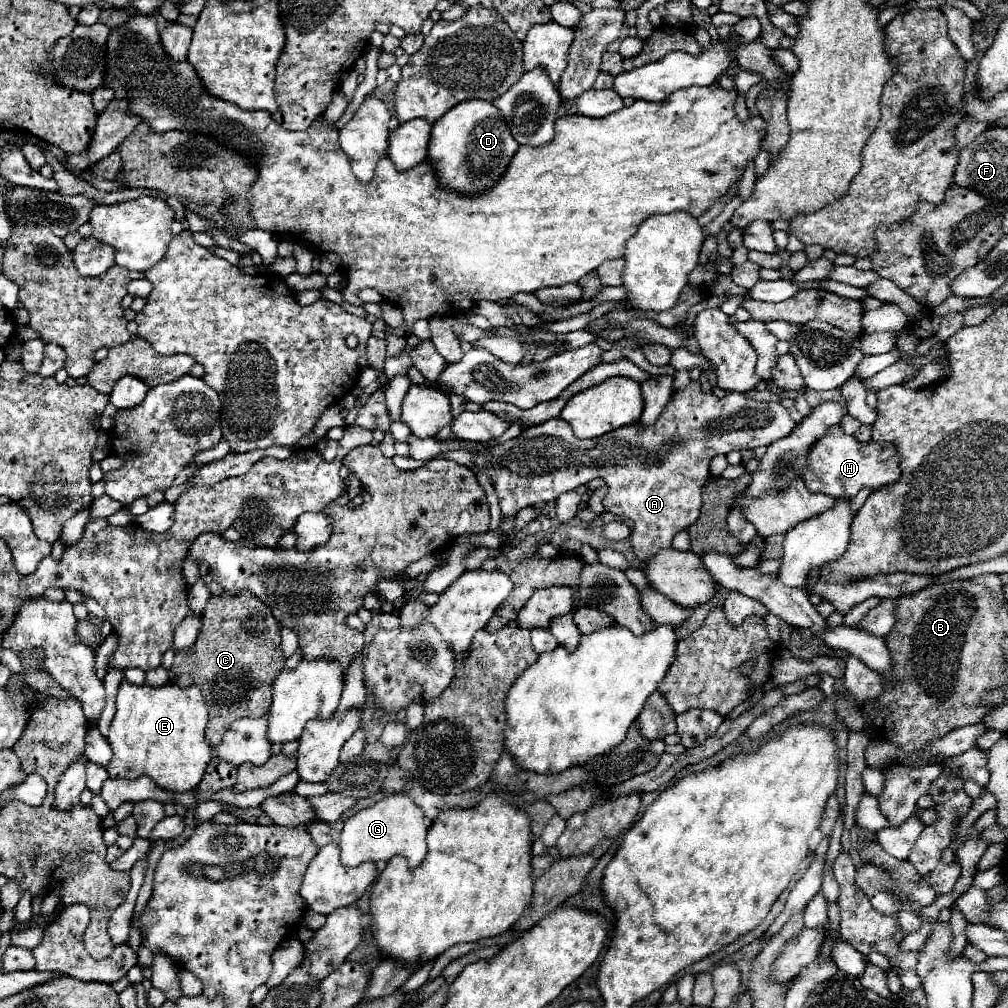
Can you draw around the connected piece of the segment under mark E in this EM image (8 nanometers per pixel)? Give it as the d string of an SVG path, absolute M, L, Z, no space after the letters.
M127 680L119 686L117 712L109 728L107 742L113 758L107 766L109 778L149 776L159 788L171 792L189 792L199 786L213 758L205 738L207 706L197 686L179 688L173 684L151 688L135 686Z

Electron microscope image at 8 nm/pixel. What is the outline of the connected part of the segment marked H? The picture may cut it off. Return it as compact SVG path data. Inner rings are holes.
M833 426L809 452L809 466L805 468L803 482L811 492L821 492L833 498L853 498L861 488L871 492L891 486L899 480L901 456L895 444L887 442L859 442L845 434L839 426Z

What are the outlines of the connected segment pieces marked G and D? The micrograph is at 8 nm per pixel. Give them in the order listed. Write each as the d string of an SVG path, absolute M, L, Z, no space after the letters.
M391 794L377 802L371 808L365 808L351 816L341 832L341 864L359 866L363 862L385 864L393 856L403 856L409 862L409 868L415 870L427 854L427 836L429 820L423 816L423 810L407 794Z
M473 100L457 104L445 118L439 118L433 124L427 158L437 172L437 182L447 190L459 194L483 194L501 180L517 148L519 144L511 136L495 104Z

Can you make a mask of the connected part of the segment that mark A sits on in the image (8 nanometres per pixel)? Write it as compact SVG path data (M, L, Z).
M689 382L689 386L673 394L661 418L655 422L655 426L647 430L641 426L637 428L637 424L631 424L617 428L615 432L603 434L595 440L579 440L567 422L563 422L561 418L553 418L523 430L521 436L511 438L503 444L477 446L473 442L463 442L459 450L471 452L475 466L481 472L487 472L487 478L493 484L495 494L499 498L503 518L509 518L527 506L547 504L555 500L559 494L575 490L577 486L601 476L610 490L603 500L605 510L615 516L625 516L633 520L631 546L635 556L641 562L647 562L655 554L659 554L659 550L669 548L673 536L689 528L699 518L701 488L703 482L709 478L709 462L713 456L729 454L731 450L769 446L773 440L791 434L793 428L795 422L791 420L789 410L779 402L761 402L749 396L743 396L743 400L739 400L739 396L717 398L715 394L705 394L699 382Z

